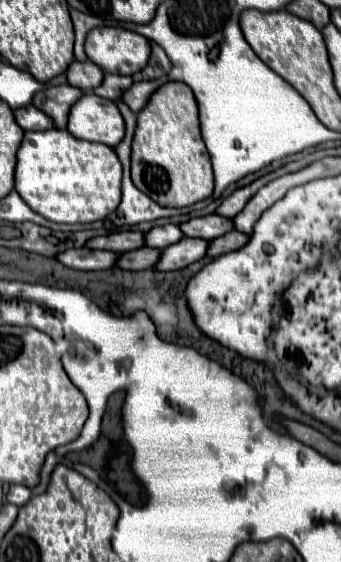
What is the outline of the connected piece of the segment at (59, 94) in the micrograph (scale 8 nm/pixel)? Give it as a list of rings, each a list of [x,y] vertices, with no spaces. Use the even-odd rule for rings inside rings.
[[[63,84],[63,86],[53,86],[47,90],[41,90],[39,94],[35,94],[33,104],[39,106],[39,110],[43,110],[49,118],[55,118],[55,128],[63,130],[67,126],[69,108],[81,96],[83,96],[83,92],[79,88]]]

